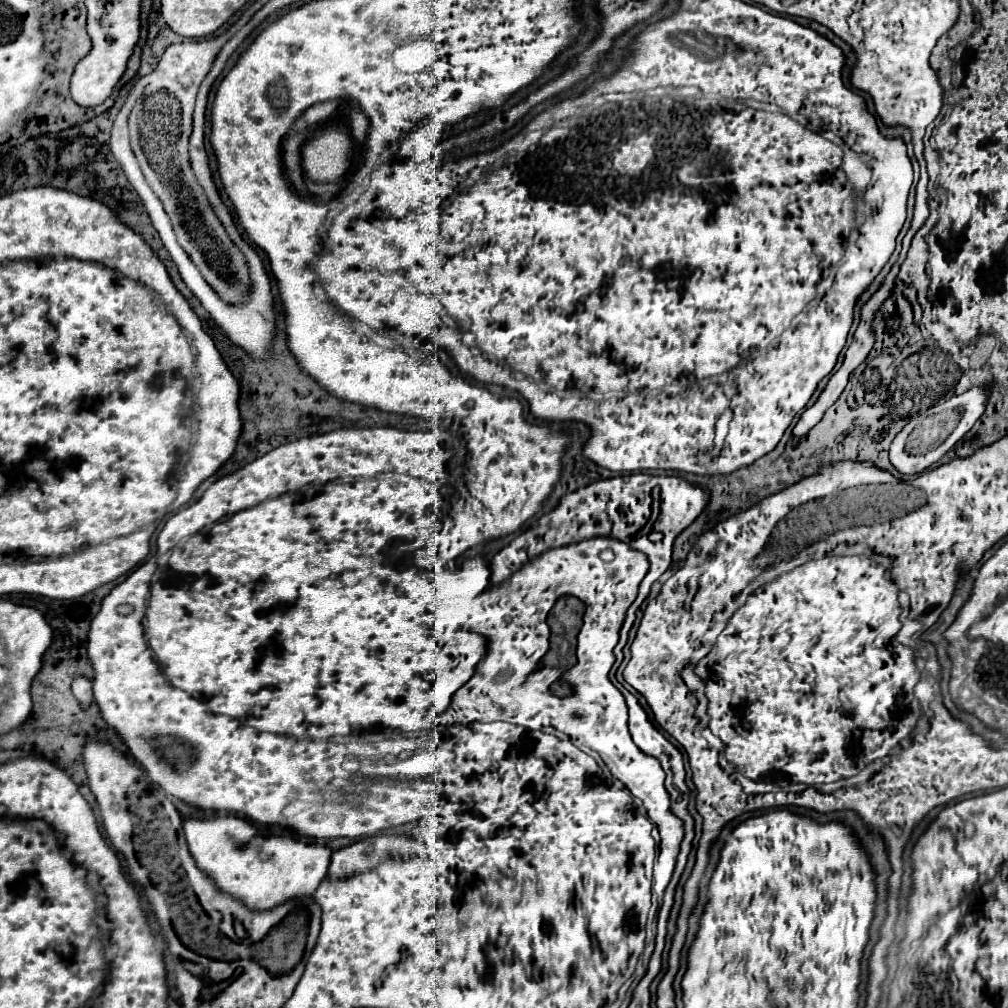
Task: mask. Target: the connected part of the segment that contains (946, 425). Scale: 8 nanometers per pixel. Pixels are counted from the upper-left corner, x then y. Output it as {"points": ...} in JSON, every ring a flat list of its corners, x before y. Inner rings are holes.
{"points":[[987,383,985,387,973,387,961,395,955,395,947,401,937,403,935,407,929,407,925,413,911,417,911,421,905,423,905,427,899,431,899,435,891,443,891,449,889,449,891,465,901,475,917,475,929,469,933,463,937,463,983,415,989,387,991,383]]}

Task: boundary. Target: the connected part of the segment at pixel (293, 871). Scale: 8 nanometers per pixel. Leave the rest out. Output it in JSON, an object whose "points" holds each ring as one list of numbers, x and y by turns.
{"points":[[219,815,209,821,183,821,189,851,197,867,213,879,213,885,241,901,251,911,269,911,297,897,311,897,327,875,331,851,303,843,295,837,259,833,249,821]]}

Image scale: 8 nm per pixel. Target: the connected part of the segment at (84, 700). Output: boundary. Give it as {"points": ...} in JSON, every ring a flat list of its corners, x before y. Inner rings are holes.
{"points":[[77,677,73,681,73,695,79,701,81,709,89,709,89,705,93,703,93,691,91,691,91,681,85,677]]}

